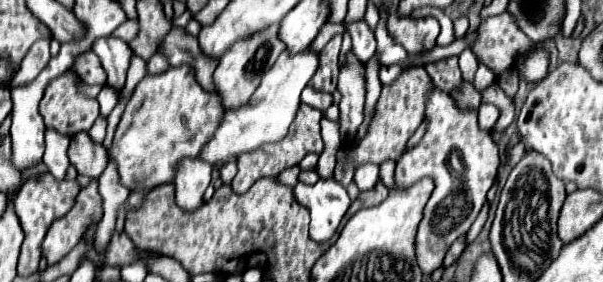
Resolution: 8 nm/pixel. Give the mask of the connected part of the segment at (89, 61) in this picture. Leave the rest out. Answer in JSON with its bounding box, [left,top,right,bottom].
[73,52,105,84]

